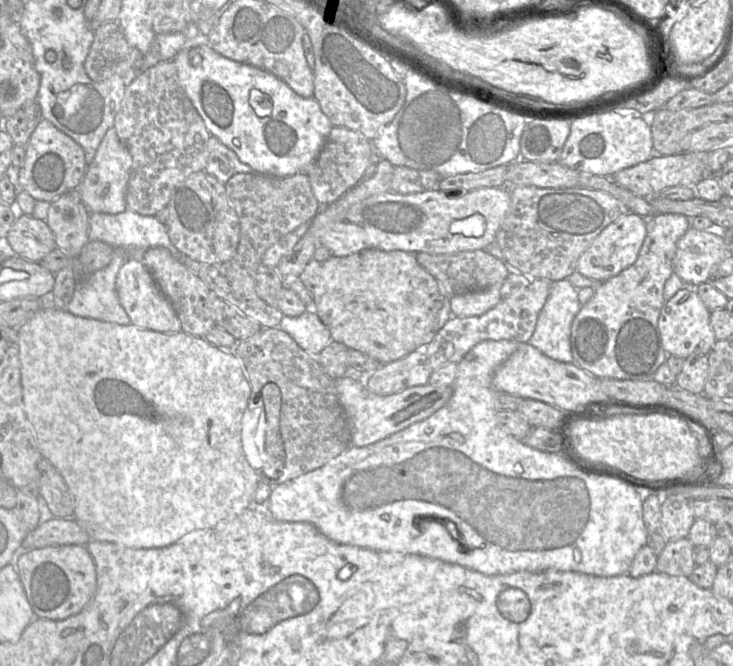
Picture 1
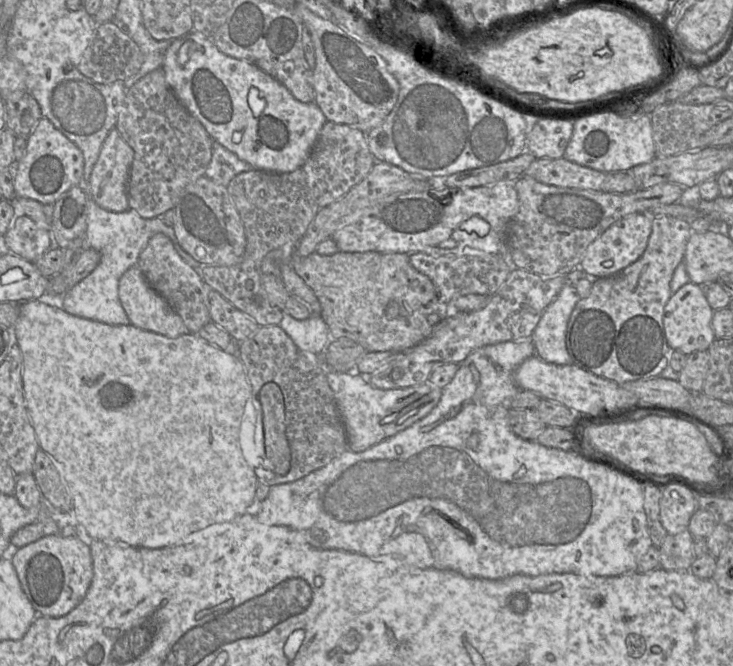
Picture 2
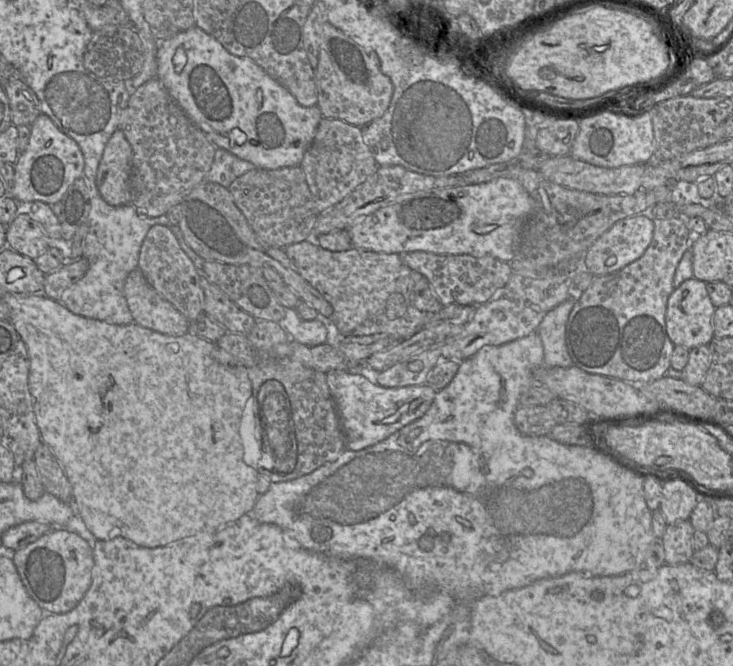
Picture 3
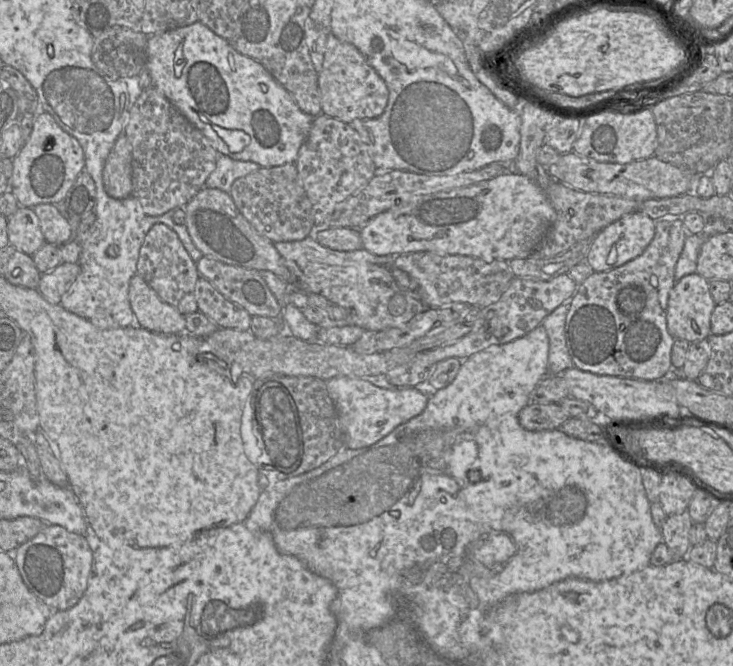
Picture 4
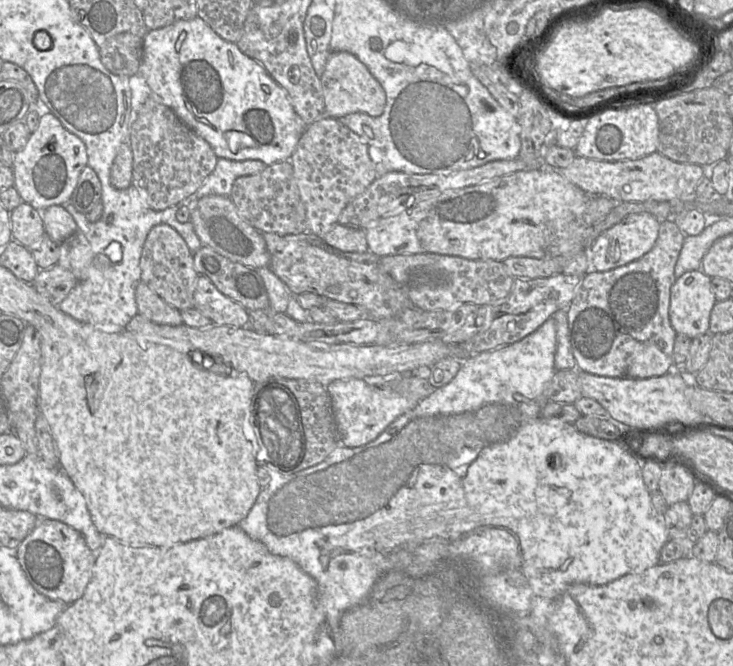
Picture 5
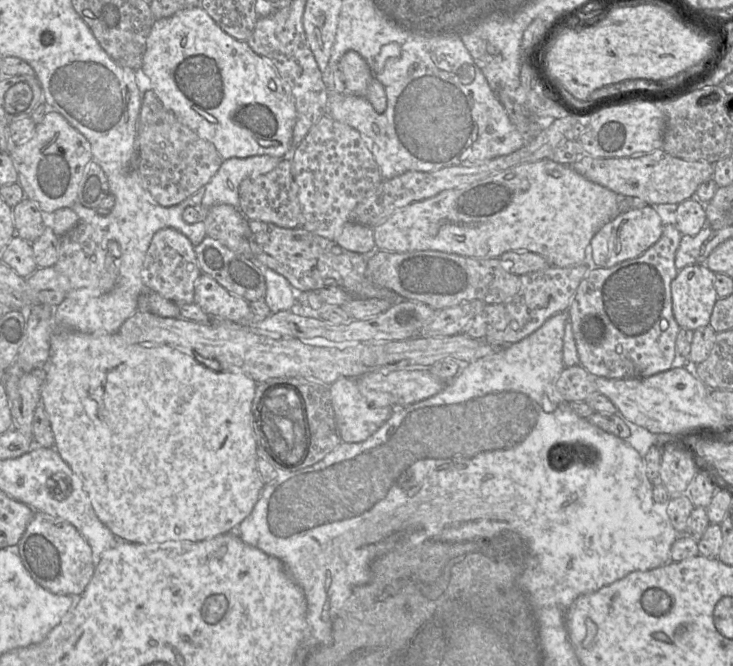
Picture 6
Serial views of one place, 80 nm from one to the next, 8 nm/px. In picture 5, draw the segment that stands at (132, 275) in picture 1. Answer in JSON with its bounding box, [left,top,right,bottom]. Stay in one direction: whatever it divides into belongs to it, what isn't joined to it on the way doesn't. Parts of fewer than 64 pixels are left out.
[135,281,183,326]

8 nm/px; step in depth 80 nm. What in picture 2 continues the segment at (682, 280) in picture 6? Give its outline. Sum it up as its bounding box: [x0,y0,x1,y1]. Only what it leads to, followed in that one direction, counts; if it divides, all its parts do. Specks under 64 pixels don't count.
[663,282,716,356]

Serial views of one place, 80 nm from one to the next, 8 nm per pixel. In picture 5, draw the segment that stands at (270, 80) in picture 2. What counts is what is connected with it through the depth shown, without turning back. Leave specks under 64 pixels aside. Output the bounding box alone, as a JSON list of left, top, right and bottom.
[140,15,307,166]

